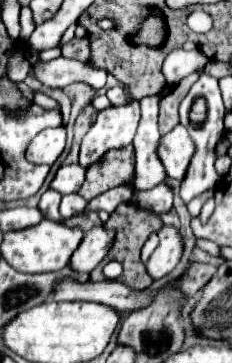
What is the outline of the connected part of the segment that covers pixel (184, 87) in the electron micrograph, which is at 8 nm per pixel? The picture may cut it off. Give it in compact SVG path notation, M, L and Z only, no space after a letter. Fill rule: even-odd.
M198 73L188 75L188 77L182 79L168 95L164 95L164 97L160 99L160 123L158 123L158 125L160 125L160 133L162 133L162 135L168 133L168 131L172 131L172 127L180 123L180 119L178 119L178 107L180 107L184 95L190 91L192 83L194 83L198 77L200 77Z

